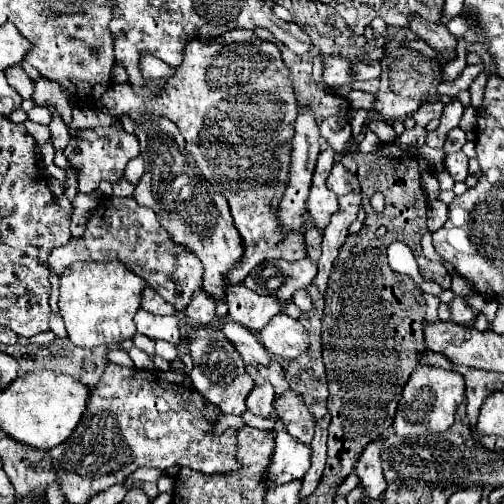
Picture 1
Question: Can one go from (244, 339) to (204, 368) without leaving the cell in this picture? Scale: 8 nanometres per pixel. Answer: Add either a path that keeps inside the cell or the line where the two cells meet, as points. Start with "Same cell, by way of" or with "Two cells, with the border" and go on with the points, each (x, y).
Two cells, with the border (217, 326), (218, 332), (223, 334), (233, 344), (241, 359), (243, 359), (244, 364), (246, 364)

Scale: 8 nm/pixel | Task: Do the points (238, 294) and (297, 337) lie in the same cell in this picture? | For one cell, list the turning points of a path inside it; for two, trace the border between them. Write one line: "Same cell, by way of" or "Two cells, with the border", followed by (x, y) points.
Two cells, with the border (257, 335), (262, 331), (262, 328), (265, 328), (266, 324), (269, 323), (269, 321), (275, 315), (277, 315), (277, 313), (283, 311)

